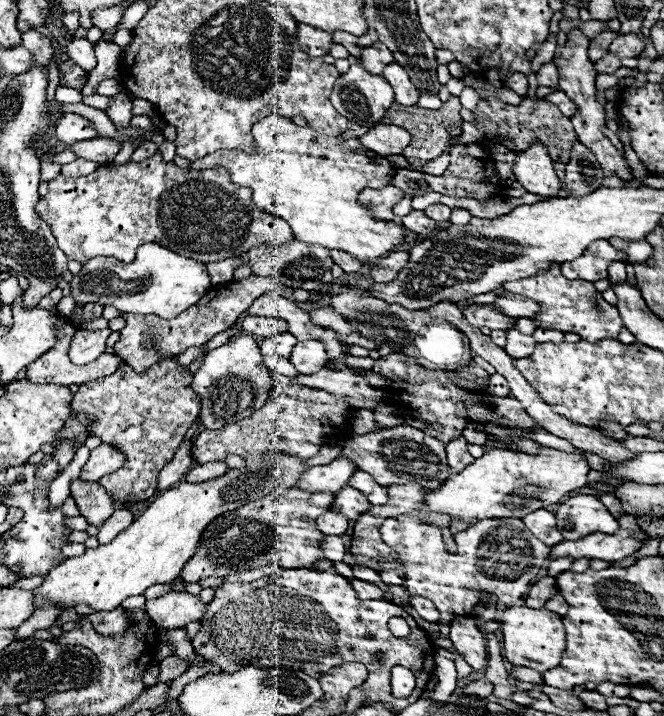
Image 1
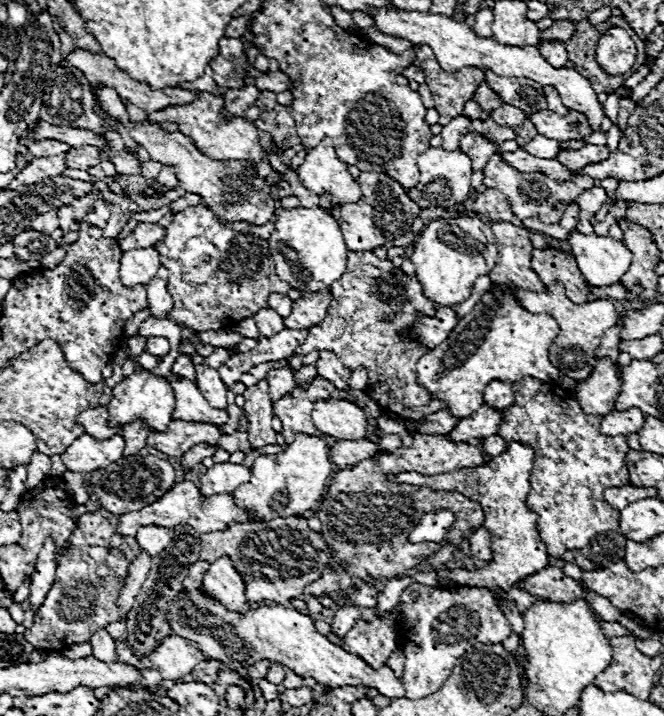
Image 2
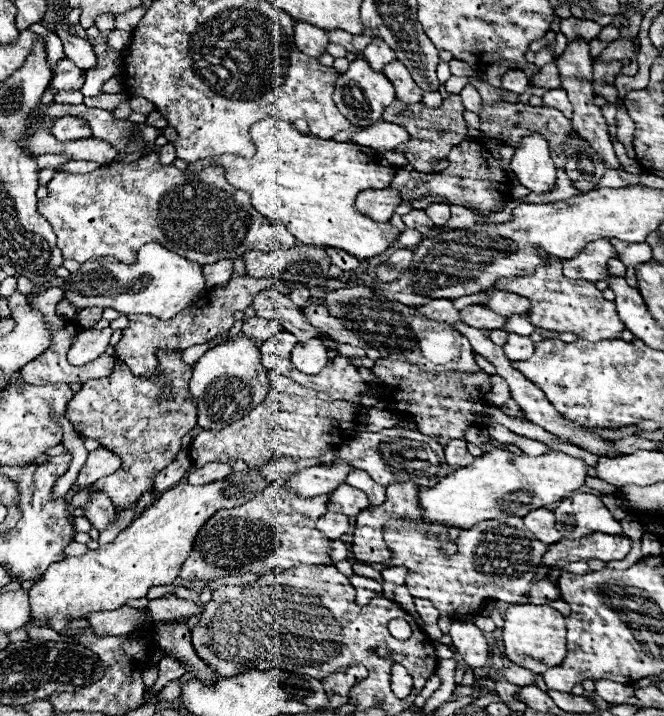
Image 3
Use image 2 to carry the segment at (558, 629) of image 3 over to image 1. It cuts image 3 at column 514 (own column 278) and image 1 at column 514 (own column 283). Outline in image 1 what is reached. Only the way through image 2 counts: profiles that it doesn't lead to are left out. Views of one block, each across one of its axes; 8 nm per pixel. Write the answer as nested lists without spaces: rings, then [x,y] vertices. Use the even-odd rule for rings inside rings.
[[[512,606],[502,612],[502,632],[504,632],[504,656],[514,666],[526,666],[538,672],[546,672],[564,656],[566,632],[562,616],[546,610],[546,608],[528,608],[528,606]]]

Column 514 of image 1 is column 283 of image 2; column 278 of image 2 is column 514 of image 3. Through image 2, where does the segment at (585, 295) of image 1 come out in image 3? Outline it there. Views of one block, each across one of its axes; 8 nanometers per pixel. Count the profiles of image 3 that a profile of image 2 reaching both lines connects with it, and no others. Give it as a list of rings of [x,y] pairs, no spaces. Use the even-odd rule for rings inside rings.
[[[550,258],[546,266],[536,268],[530,276],[520,276],[514,280],[498,280],[498,290],[514,292],[532,302],[532,312],[528,314],[530,322],[534,326],[556,330],[556,332],[572,332],[576,336],[586,340],[597,342],[603,339],[619,339],[624,330],[622,320],[618,318],[614,302],[608,302],[602,298],[602,292],[588,280],[570,280],[562,274],[562,262],[556,258]]]

